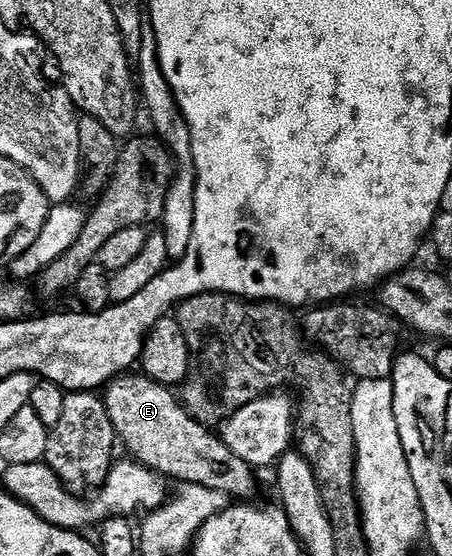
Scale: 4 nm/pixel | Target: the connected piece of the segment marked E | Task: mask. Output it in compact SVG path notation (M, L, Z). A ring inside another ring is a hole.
M125 373L107 384L102 398L110 421L114 425L119 442L127 453L137 463L149 470L155 471L165 480L177 479L178 484L194 484L209 487L212 490L221 490L233 501L252 501L256 495L257 472L238 453L234 453L223 441L219 434L216 435L205 424L192 418L187 408L179 398L176 399L169 388L156 383L143 373Z

